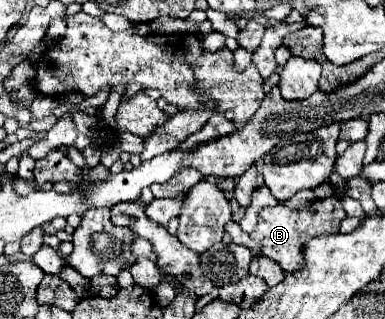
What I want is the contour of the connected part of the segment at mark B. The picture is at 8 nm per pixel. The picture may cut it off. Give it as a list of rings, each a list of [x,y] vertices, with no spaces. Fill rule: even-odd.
[[[329,196],[329,198],[323,198],[323,200],[315,200],[311,208],[303,210],[292,210],[286,206],[265,208],[259,212],[259,222],[257,222],[255,230],[249,232],[249,234],[243,232],[240,225],[234,221],[226,224],[225,231],[231,234],[235,244],[247,246],[253,256],[271,258],[271,260],[279,262],[283,272],[291,274],[291,272],[297,272],[305,266],[303,246],[307,244],[307,240],[311,240],[311,238],[315,238],[323,232],[337,234],[343,218],[347,218],[347,214],[341,206],[341,198],[339,196]]]

